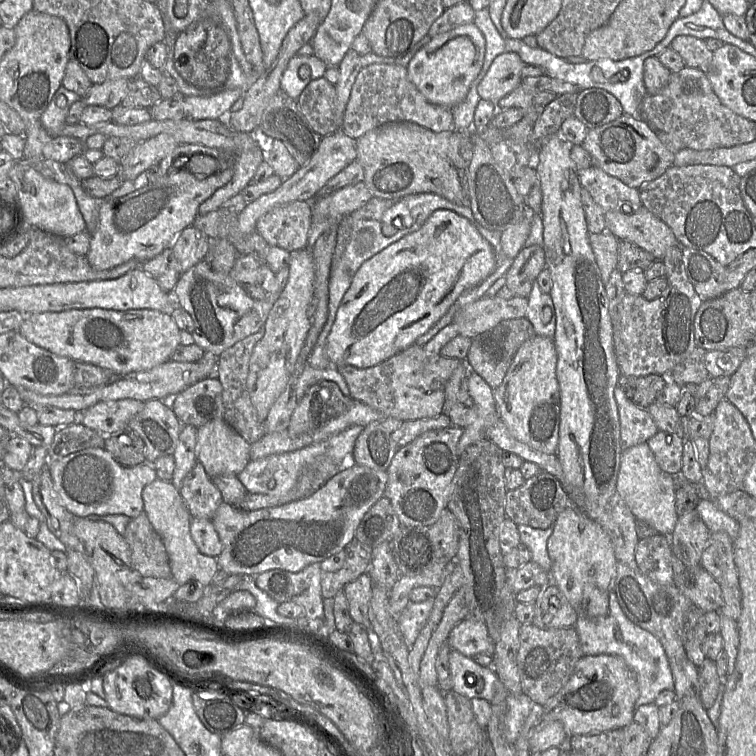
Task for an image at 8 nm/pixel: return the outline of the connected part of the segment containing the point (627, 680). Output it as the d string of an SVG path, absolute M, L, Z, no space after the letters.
M608 654L583 656L575 665L566 684L544 705L544 714L555 715L562 722L568 737L597 734L616 728L624 728L632 723L635 702L639 693L636 676L621 657Z

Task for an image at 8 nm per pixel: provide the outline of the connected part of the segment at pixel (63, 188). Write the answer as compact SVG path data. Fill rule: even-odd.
M25 160L15 161L8 177L17 190L16 212L22 228L35 228L60 237L86 231L86 224L69 185L42 175Z

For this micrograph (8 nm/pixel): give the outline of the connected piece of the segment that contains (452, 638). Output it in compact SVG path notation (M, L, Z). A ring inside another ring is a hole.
M467 616L452 628L447 642L452 649L469 658L476 654L493 657L495 652L495 643L489 636L485 622L472 616Z

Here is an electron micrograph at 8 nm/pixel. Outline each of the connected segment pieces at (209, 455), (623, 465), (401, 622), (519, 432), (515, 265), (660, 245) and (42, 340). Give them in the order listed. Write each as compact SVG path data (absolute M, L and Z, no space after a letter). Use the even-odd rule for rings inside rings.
M223 418L214 419L198 427L196 456L211 479L225 474L237 476L250 461L250 444Z
M647 442L622 451L616 491L638 522L649 525L658 533L670 536L675 528L679 517L675 508L679 482L680 478L660 468Z
M435 597L423 602L410 601L397 617L397 623L408 648L415 643L420 631L426 624L434 605Z
M535 335L516 352L502 383L494 389L501 421L518 441L534 450L557 453L560 390L556 377L557 352L553 338Z
M525 245L510 261L505 274L505 285L513 296L528 298L533 282L546 267L542 245Z
M642 206L635 213L604 213L606 231L618 240L631 242L662 260L666 251L679 242L670 227Z
M91 308L35 313L25 315L25 319L17 331L31 343L58 356L69 358L74 362L94 364L101 368L109 369L120 376L131 372L149 370L171 360L172 353L181 344L180 329L170 312L153 309L117 311Z

